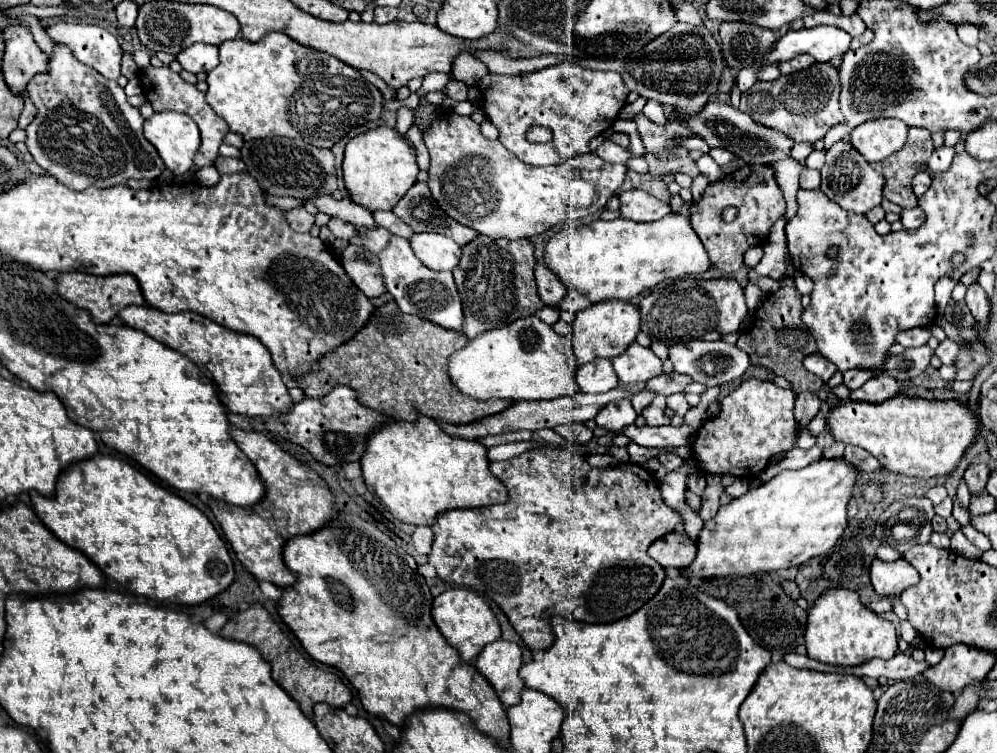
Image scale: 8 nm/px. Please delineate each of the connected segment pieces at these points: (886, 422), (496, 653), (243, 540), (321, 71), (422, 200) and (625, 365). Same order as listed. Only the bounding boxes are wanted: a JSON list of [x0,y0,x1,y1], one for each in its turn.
[[825,394,981,478],[475,640,525,708],[209,426,335,588],[207,32,383,148],[393,182,477,246],[613,342,661,384]]

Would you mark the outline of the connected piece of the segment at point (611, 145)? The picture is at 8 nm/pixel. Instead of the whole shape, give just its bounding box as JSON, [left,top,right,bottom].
[595,140,635,164]

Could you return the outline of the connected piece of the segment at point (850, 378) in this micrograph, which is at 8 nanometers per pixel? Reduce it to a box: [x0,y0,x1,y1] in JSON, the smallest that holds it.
[843,368,875,390]

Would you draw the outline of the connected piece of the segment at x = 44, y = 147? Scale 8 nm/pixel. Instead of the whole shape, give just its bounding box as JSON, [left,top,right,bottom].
[25,46,165,192]

